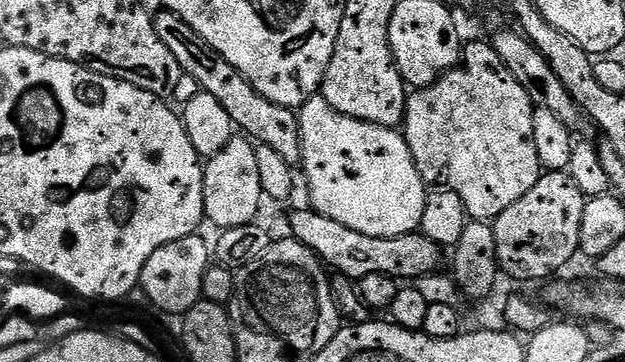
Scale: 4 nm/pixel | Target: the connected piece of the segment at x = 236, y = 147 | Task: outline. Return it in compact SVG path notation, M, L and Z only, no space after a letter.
M235 134L234 138L220 149L211 159L205 160L204 170L204 209L206 219L212 226L222 231L248 225L259 217L258 210L264 204L260 173L256 162L256 146L245 134Z

